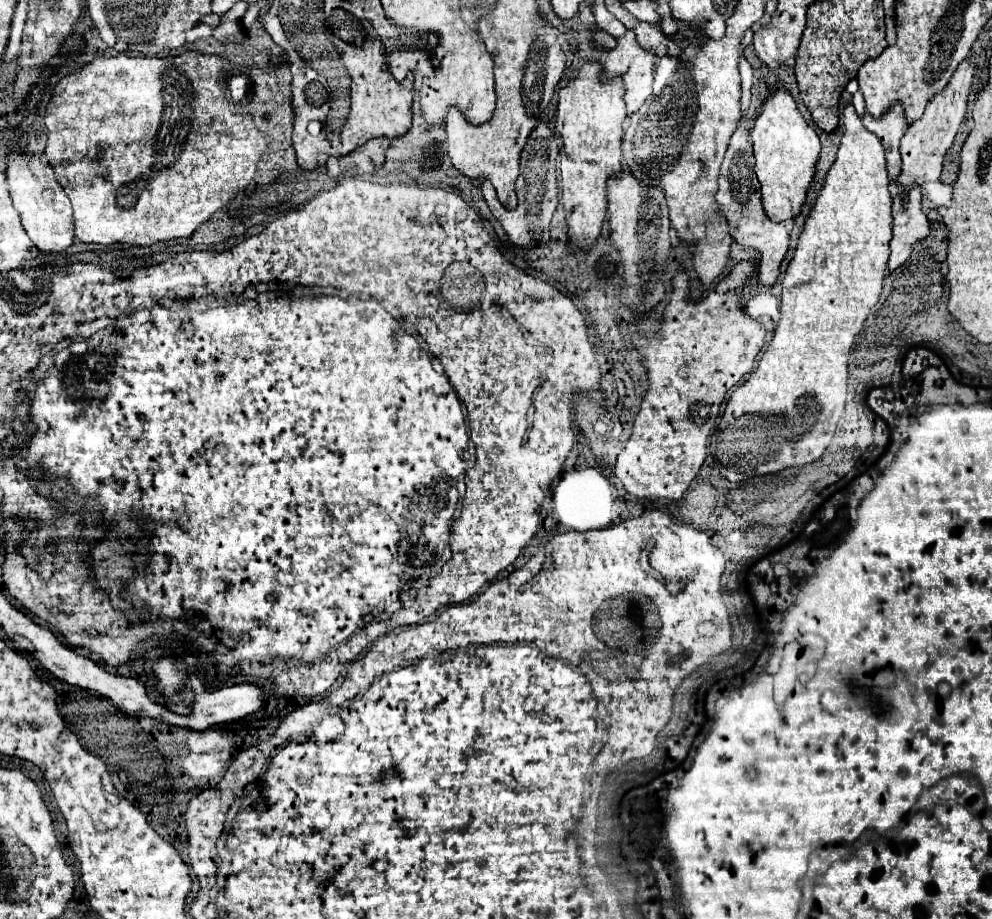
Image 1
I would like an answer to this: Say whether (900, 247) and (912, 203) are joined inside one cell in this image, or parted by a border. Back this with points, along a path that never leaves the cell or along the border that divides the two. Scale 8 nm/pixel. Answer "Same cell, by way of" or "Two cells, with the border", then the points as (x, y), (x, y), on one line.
Same cell, by way of (910, 234)

